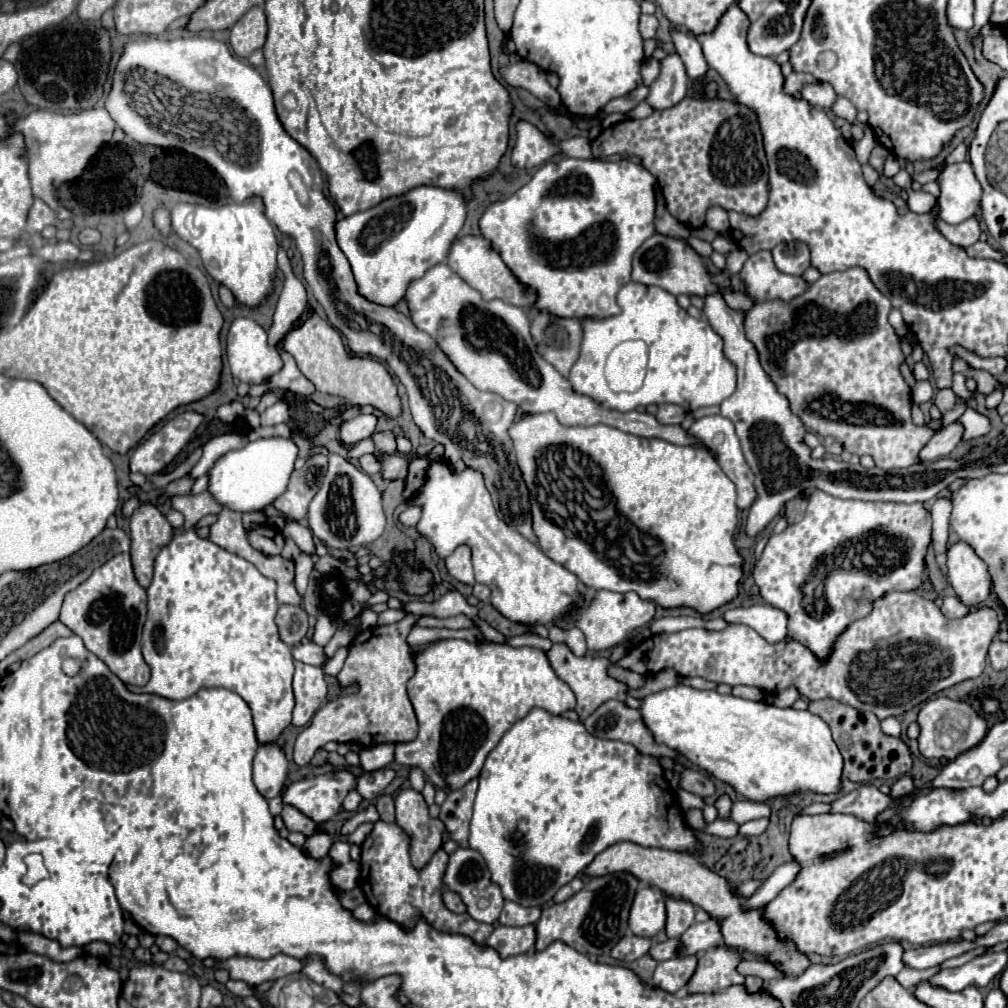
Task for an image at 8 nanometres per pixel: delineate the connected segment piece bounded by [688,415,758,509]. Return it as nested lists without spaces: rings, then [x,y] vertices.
[[[712,415],[712,417],[702,417],[698,421],[694,421],[694,425],[688,429],[690,435],[698,437],[708,449],[712,449],[716,455],[718,455],[718,465],[722,467],[722,471],[728,475],[728,479],[736,485],[736,491],[738,491],[738,507],[740,509],[748,509],[758,493],[756,493],[756,487],[754,487],[754,473],[752,469],[748,467],[744,455],[742,455],[742,449],[740,449],[740,441],[736,437],[736,431],[734,431],[734,425],[732,421],[728,421],[726,417],[722,415]]]

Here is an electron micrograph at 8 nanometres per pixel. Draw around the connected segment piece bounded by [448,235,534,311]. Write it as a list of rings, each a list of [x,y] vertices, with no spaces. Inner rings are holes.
[[[468,235],[468,237],[454,241],[454,245],[448,253],[448,265],[456,275],[460,275],[464,281],[468,281],[468,285],[472,285],[472,289],[480,291],[486,301],[500,299],[504,303],[522,307],[526,311],[532,309],[534,295],[524,291],[524,287],[512,277],[512,271],[504,265],[504,261],[500,261],[500,255],[490,249],[490,243],[484,237],[470,237]]]

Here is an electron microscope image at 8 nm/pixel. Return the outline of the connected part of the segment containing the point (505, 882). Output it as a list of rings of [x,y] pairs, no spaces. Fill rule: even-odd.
[[[532,709],[524,719],[512,725],[512,729],[490,751],[480,777],[472,779],[462,789],[448,793],[440,807],[440,821],[450,837],[443,843],[442,849],[451,854],[459,845],[468,847],[470,835],[470,847],[482,853],[492,881],[500,887],[504,899],[522,907],[548,905],[562,885],[580,875],[596,855],[616,841],[632,841],[642,847],[686,853],[702,849],[694,829],[686,823],[684,811],[680,809],[678,797],[670,783],[666,779],[662,783],[662,765],[658,757],[644,755],[630,743],[594,737],[582,723],[552,715],[546,709]],[[576,741],[584,741],[584,745],[580,747]]]

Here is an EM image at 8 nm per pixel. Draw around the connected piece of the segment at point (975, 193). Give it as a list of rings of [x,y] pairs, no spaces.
[[[970,161],[946,165],[936,183],[940,185],[940,195],[936,199],[940,219],[956,225],[976,215],[982,199],[982,185],[976,181]]]

